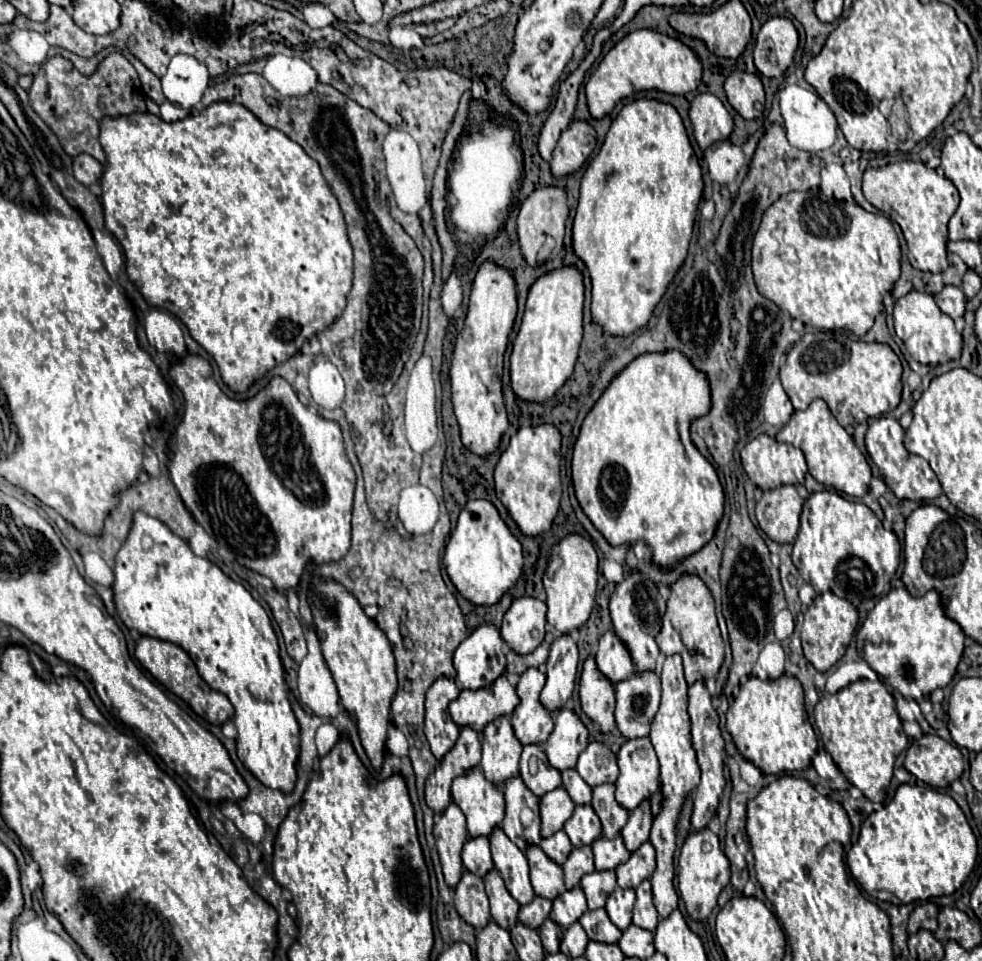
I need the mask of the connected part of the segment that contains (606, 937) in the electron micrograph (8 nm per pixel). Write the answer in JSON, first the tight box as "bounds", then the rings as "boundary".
{"bounds":[580,909,622,943],"boundary":[[[606,909],[586,911],[586,913],[580,917],[580,925],[584,927],[586,935],[588,935],[592,941],[618,943],[618,939],[622,937],[622,931],[610,921]]]}

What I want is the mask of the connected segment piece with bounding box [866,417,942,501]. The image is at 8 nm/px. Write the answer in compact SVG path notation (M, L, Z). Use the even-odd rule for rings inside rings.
M892 417L872 419L868 425L868 431L866 431L866 451L868 451L870 459L876 463L886 485L894 491L894 495L898 499L912 499L912 501L936 499L938 495L942 495L942 487L940 487L934 471L930 469L928 461L906 451L902 437L904 437L904 429L900 427L900 423L896 419L892 419Z

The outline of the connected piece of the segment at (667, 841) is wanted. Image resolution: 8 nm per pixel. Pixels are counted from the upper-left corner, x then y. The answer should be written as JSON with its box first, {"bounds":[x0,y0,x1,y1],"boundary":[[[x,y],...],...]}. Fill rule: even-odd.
{"bounds":[650,655,700,917],"boundary":[[[670,655],[662,663],[662,701],[656,717],[652,719],[650,727],[650,741],[656,749],[658,761],[660,761],[660,775],[658,775],[658,785],[660,785],[660,811],[654,817],[652,829],[650,829],[650,843],[656,847],[656,869],[650,877],[652,883],[652,893],[654,893],[654,905],[660,913],[660,917],[668,917],[676,907],[678,907],[678,893],[674,889],[674,849],[676,849],[676,825],[678,817],[682,811],[682,805],[688,797],[688,793],[700,783],[700,769],[694,759],[694,749],[688,741],[688,683],[684,679],[682,671],[682,659],[680,655]]]}

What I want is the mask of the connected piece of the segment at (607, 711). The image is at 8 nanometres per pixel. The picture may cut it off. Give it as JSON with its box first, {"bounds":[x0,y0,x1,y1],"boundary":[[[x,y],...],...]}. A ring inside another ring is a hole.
{"bounds":[580,655,616,733],"boundary":[[[590,655],[584,661],[580,677],[580,703],[582,711],[604,733],[610,733],[614,729],[614,705],[616,705],[614,683],[598,669],[594,655]]]}

